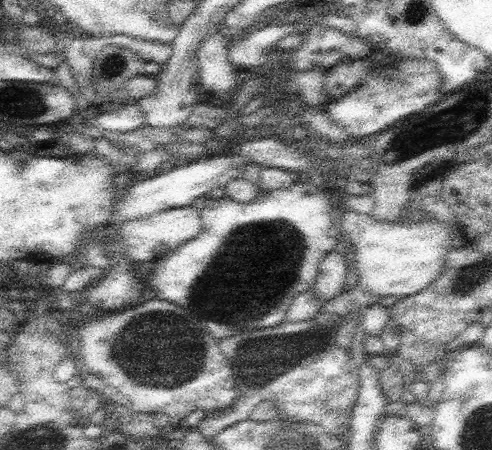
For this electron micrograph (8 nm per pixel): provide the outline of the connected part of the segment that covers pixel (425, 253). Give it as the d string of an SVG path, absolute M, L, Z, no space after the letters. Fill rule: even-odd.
M405 207L401 220L390 223L376 221L372 213L363 215L345 208L338 237L341 237L343 231L350 243L354 244L356 254L351 254L348 250L343 251L343 254L349 265L354 261L360 277L358 284L366 291L380 297L394 295L399 300L426 289L443 272L445 257L451 247L455 247L452 241L456 239L456 234L460 233L464 237L458 225L452 229L444 221L423 219L426 212L421 209L417 210L419 218L414 223L410 220L411 211Z

